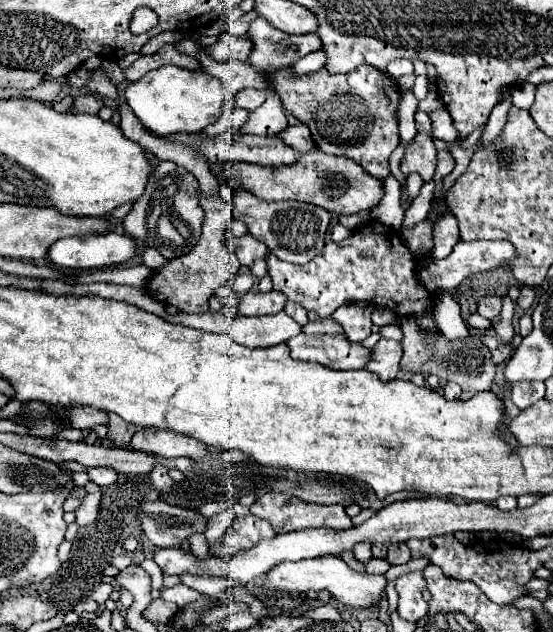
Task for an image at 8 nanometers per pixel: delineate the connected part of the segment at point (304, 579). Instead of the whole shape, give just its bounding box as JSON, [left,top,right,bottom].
[263,555,387,607]

